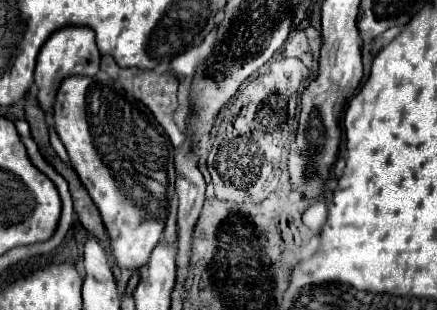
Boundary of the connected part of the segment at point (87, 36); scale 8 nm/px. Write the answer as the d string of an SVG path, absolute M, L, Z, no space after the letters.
M67 25L67 27L61 27L61 31L57 29L45 41L45 45L41 47L39 57L37 57L35 83L39 87L37 101L39 101L41 109L47 113L47 117L51 115L51 105L53 105L53 97L57 93L59 83L69 75L89 75L89 77L93 77L99 71L99 61L101 61L101 53L95 45L95 31L89 29L89 27Z

